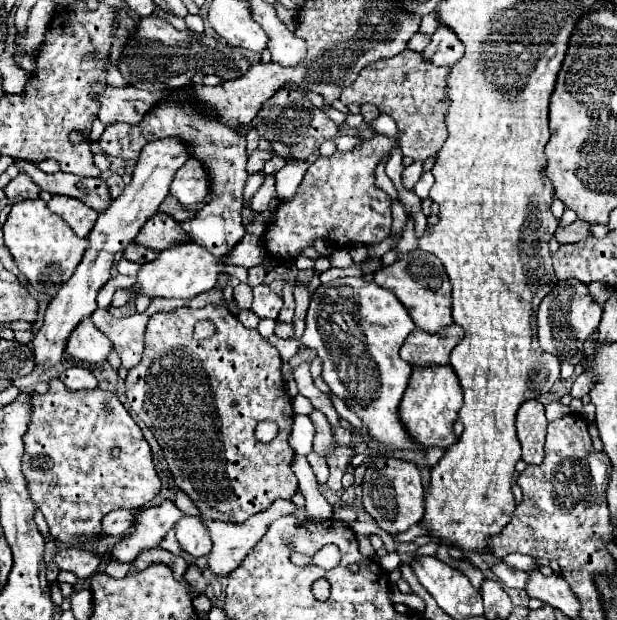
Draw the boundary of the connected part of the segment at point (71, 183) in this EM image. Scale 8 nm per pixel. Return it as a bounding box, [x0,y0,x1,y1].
[16,161,112,213]

